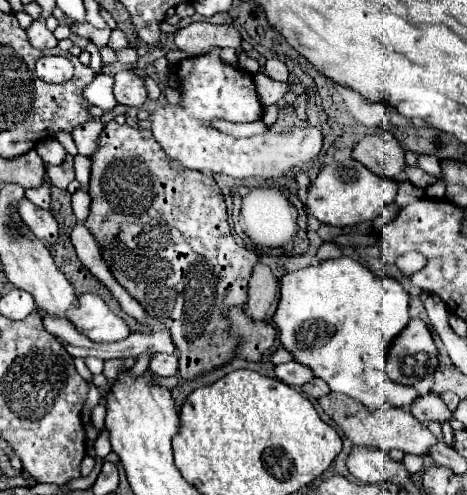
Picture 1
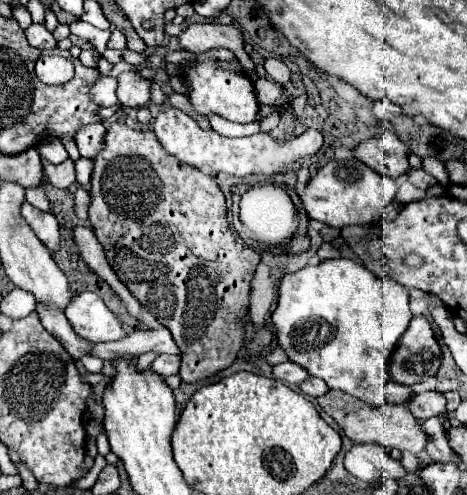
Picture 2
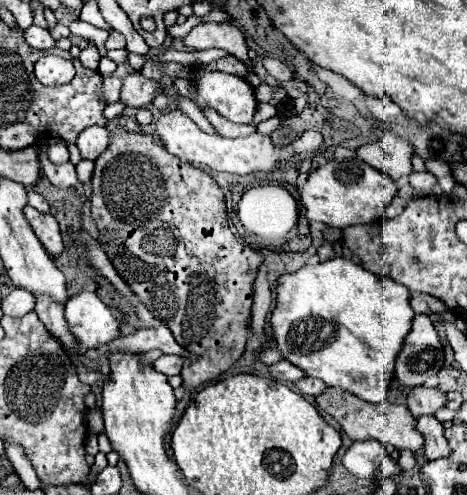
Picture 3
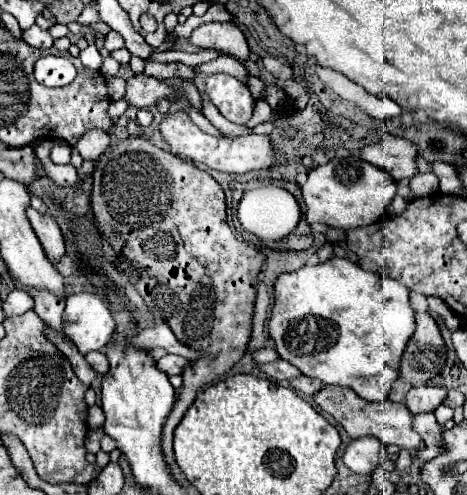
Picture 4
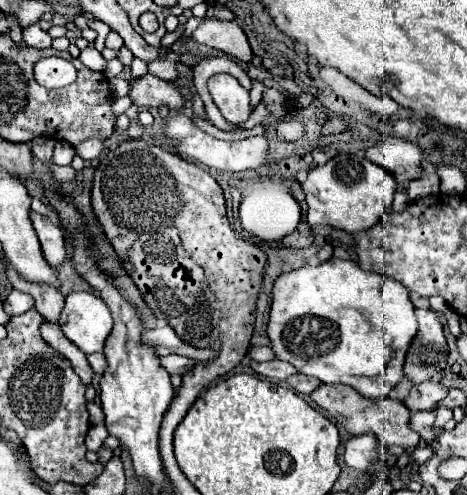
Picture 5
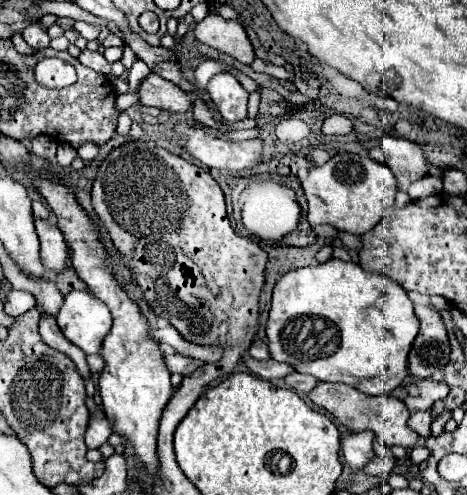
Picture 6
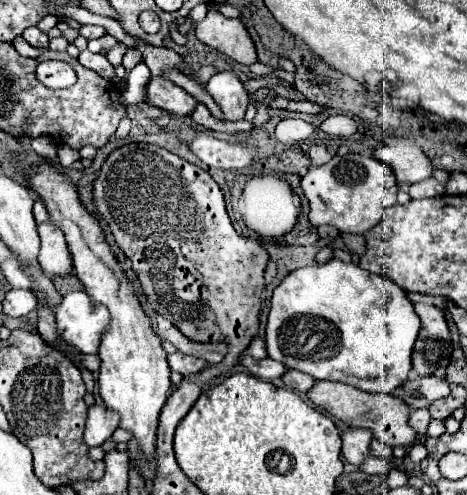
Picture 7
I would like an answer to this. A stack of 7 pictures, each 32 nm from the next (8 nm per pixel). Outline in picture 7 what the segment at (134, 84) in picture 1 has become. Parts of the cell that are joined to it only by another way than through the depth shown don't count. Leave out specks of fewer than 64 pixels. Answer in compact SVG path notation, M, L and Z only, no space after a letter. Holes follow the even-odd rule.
M152 78L148 84L148 104L168 110L178 116L190 116L198 104L194 96L190 96L184 88L176 86L166 78Z

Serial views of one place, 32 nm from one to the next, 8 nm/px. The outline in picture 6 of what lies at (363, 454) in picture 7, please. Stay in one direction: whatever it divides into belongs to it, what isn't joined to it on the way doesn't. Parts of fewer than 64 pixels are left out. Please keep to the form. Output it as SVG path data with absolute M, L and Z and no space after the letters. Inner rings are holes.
M364 430L364 432L348 432L342 438L342 454L346 458L346 464L350 464L352 468L360 470L368 460L372 460L374 454L374 432Z

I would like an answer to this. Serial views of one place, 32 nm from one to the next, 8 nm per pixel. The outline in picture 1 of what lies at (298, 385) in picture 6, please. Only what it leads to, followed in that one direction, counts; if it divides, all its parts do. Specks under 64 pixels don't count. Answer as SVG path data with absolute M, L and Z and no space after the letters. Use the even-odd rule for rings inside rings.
M320 378L304 384L302 390L304 390L304 394L308 394L308 396L312 396L312 398L322 398L322 396L326 396L326 394L330 392L328 384L324 384L324 380L320 380Z

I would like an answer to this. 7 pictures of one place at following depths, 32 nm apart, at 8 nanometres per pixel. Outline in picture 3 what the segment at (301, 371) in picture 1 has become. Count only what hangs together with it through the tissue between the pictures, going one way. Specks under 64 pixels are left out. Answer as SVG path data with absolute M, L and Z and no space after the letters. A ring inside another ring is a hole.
M280 360L276 364L270 364L268 372L274 380L280 380L280 382L296 382L296 380L304 378L304 372L300 368L296 368L294 364L288 364L288 360Z

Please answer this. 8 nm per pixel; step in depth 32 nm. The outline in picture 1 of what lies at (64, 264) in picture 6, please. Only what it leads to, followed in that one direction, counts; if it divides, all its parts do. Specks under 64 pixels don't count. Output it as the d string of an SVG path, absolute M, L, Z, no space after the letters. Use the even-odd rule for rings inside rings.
M24 198L18 206L18 214L20 218L28 224L28 228L50 248L58 242L58 222L52 216L52 212L40 210L38 206L34 206L28 198Z

